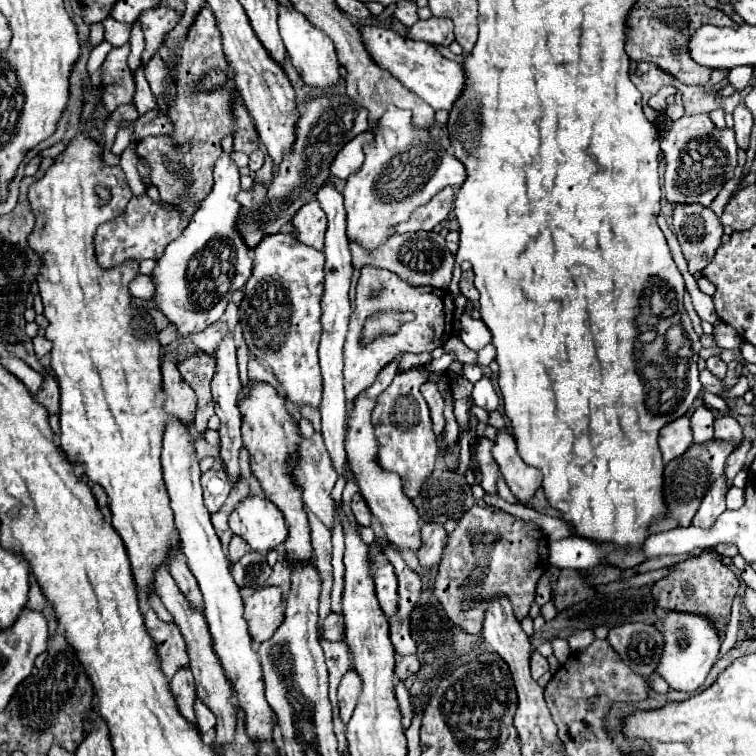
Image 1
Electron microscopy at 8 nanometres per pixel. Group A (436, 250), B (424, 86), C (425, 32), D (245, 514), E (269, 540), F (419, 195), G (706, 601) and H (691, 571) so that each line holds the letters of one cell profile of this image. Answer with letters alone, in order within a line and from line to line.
A
B
C
D E
F
G H

